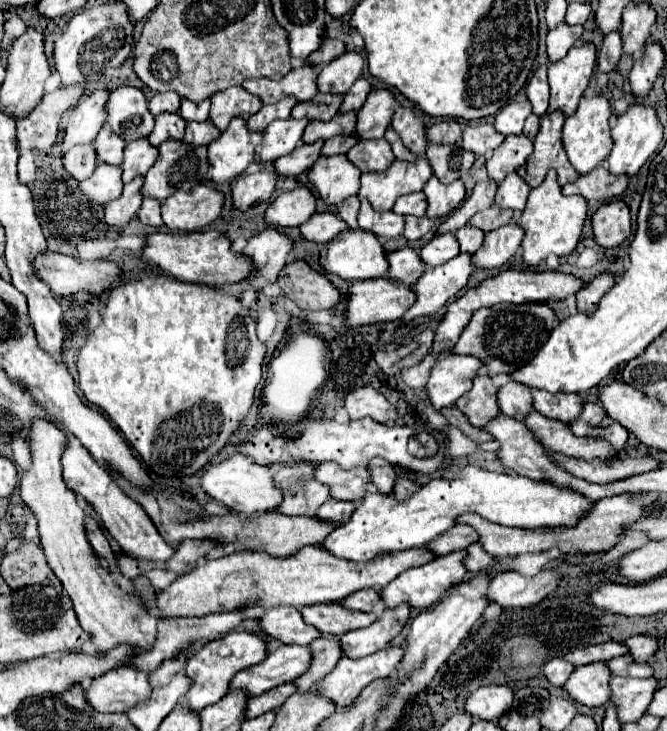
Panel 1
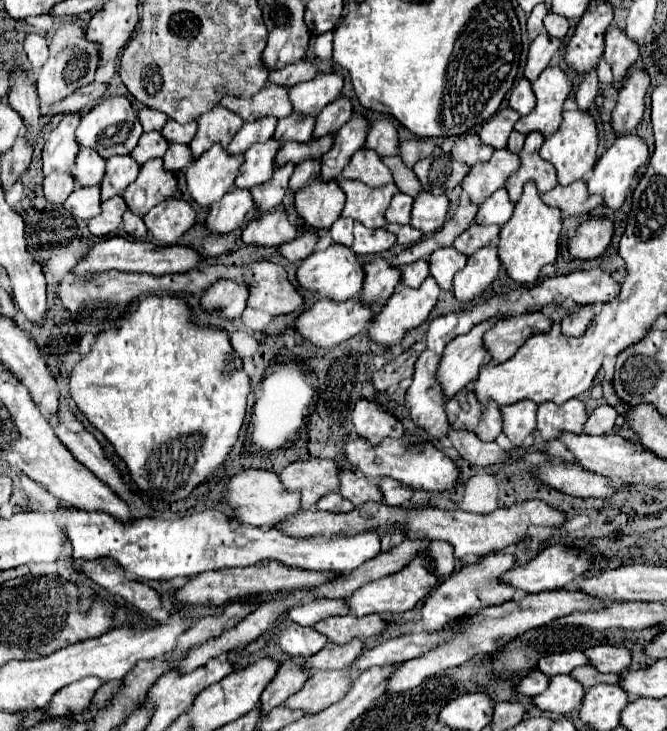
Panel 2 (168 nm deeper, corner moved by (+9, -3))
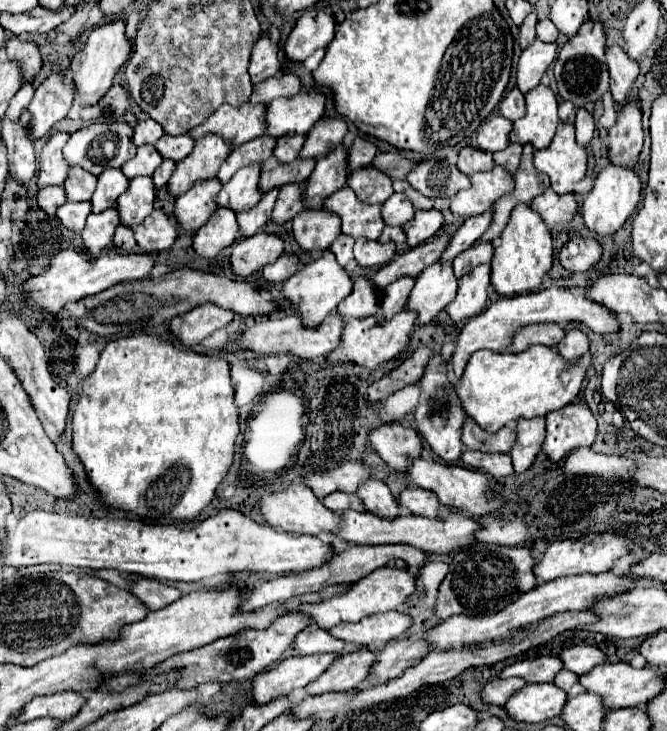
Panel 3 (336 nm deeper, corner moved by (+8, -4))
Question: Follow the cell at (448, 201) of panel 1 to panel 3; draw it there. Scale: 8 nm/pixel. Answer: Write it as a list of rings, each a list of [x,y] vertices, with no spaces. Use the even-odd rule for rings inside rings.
[[[418,209],[414,219],[404,225],[404,231],[408,235],[408,247],[416,247],[428,241],[430,237],[434,237],[436,231],[442,227],[442,223],[444,223],[444,217],[438,209],[428,209],[428,211]]]

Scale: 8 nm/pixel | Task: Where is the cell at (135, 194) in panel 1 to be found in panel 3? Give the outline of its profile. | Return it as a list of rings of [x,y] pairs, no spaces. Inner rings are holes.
[[[110,207],[106,209],[104,213],[92,213],[86,221],[86,227],[82,229],[82,239],[84,239],[84,245],[86,249],[92,253],[92,255],[100,255],[100,251],[108,245],[112,245],[112,239],[114,239],[114,231],[120,223],[120,213],[116,207]]]

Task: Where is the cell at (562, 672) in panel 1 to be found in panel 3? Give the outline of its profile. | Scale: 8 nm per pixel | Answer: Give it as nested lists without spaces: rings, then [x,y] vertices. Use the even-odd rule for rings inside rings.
[[[508,677],[508,679],[492,679],[484,687],[484,701],[494,703],[494,705],[506,705],[506,701],[518,693],[526,685],[524,679],[520,677]]]

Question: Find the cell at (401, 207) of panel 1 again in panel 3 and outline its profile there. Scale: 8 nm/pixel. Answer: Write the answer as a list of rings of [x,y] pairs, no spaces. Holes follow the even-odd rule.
[[[394,193],[382,205],[382,219],[386,225],[404,225],[410,217],[414,217],[414,207],[404,193]]]

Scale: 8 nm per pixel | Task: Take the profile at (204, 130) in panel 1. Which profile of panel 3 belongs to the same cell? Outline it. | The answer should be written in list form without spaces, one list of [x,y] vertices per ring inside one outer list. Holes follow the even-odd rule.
[[[164,159],[162,161],[162,165],[154,171],[154,175],[152,175],[152,179],[154,179],[154,185],[160,189],[162,185],[166,185],[168,183],[168,179],[172,177],[172,173],[174,173],[174,169],[176,169],[176,163],[172,163],[170,159]]]

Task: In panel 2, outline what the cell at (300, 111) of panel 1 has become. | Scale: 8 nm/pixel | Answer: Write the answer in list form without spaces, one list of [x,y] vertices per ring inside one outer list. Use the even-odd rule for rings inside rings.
[[[291,114],[281,118],[275,130],[275,140],[293,140],[293,142],[309,142],[315,128],[315,118]]]

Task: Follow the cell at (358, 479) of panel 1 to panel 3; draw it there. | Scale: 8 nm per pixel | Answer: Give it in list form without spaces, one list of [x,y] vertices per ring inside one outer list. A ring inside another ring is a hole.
[[[376,479],[364,481],[358,487],[356,495],[362,499],[364,507],[370,509],[372,513],[378,513],[382,517],[398,517],[400,515],[394,495],[390,493],[390,489],[382,481],[376,481]]]

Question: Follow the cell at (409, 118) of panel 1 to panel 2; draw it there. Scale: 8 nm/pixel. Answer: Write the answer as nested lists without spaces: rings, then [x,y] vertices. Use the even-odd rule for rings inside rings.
[[[385,118],[375,122],[367,132],[365,148],[375,150],[379,156],[397,156],[399,140],[397,140],[395,126]]]

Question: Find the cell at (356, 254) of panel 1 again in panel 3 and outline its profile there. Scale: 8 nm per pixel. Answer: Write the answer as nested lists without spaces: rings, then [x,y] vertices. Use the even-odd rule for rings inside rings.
[[[324,251],[324,255],[312,263],[306,263],[298,273],[294,273],[284,283],[284,295],[298,307],[298,313],[302,315],[302,323],[308,327],[316,327],[324,321],[326,315],[336,311],[338,303],[344,301],[352,293],[354,281],[346,273],[342,265],[338,265],[332,251]]]

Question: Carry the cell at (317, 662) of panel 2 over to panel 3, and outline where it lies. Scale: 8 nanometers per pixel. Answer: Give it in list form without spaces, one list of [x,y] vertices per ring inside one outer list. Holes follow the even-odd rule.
[[[318,653],[306,657],[288,657],[280,661],[272,671],[254,677],[252,705],[266,703],[274,697],[290,695],[296,689],[304,689],[308,683],[316,681],[336,659],[340,659],[340,655],[336,653]]]

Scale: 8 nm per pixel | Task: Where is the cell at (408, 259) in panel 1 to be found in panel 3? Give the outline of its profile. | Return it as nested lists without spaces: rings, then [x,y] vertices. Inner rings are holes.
[[[364,275],[356,279],[354,291],[350,293],[350,297],[346,297],[346,301],[342,301],[342,305],[338,305],[338,313],[342,313],[344,319],[370,317],[370,315],[376,315],[378,311],[380,311],[378,291],[376,291],[372,279],[364,277]]]

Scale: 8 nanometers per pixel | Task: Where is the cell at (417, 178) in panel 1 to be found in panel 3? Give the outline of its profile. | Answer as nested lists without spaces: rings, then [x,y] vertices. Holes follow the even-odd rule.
[[[342,187],[340,191],[332,193],[324,207],[328,211],[334,211],[342,219],[342,233],[352,235],[354,239],[366,237],[366,239],[378,239],[384,221],[382,221],[382,205],[366,205],[362,203],[350,187]]]

